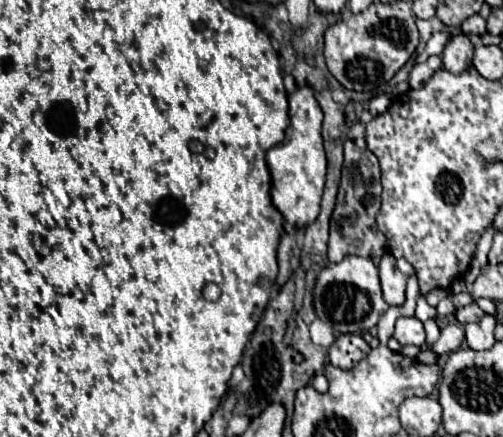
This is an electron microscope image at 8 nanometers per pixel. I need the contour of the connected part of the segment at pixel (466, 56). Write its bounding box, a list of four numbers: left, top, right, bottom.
[443,34,473,74]

